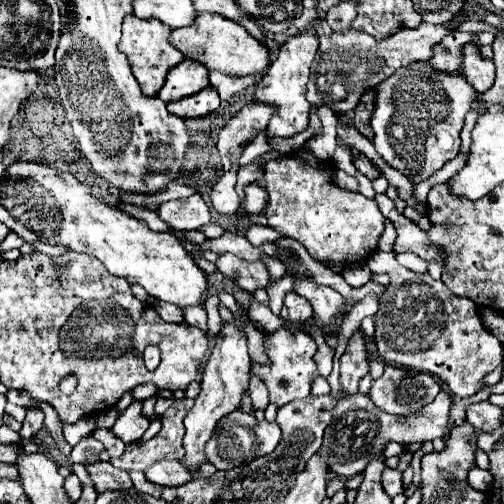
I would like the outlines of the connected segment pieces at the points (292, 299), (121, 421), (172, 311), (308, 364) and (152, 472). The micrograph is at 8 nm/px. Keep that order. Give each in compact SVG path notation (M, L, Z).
M290 291L284 297L284 305L282 305L280 317L290 321L290 323L306 323L306 321L312 319L312 307L304 297L300 297L300 295Z
M134 401L128 409L124 409L118 415L118 419L112 427L112 433L126 443L134 443L134 441L142 439L148 425L150 425L150 421L142 415L142 403Z
M158 303L156 305L156 311L166 319L166 321L174 321L174 323L178 323L180 321L180 309L176 307L176 305L172 305L172 303Z
M278 329L274 333L264 335L264 347L268 355L268 365L258 365L252 363L252 373L258 375L264 385L268 387L270 393L270 403L282 407L294 399L304 399L310 395L312 381L318 377L316 363L314 363L314 353L316 353L316 341L300 331L300 329Z
M160 461L160 463L154 463L152 467L148 467L144 471L146 479L150 483L156 483L156 485L164 485L164 487L178 487L178 485L184 485L188 483L194 475L182 467L178 461Z

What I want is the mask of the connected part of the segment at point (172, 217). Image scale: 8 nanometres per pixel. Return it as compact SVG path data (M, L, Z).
M198 193L190 195L188 199L166 201L160 205L158 211L160 217L178 231L196 231L200 229L200 225L212 221L210 207Z

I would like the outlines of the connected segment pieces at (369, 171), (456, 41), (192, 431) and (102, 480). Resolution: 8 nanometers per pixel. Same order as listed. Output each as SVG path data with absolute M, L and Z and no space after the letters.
M354 151L354 165L356 165L356 169L362 173L362 175L366 175L368 179L376 179L376 177L380 177L380 171L372 165L372 161L368 161L364 155L360 155L358 151Z
M456 31L456 33L448 35L442 41L442 45L438 47L438 51L436 51L436 55L432 57L430 63L436 69L460 71L462 69L462 53L460 53L460 49L462 49L464 43L470 43L472 39L474 39L472 33L460 33L460 31Z
M224 323L220 327L216 343L210 351L208 363L204 365L202 379L200 379L200 395L196 397L194 407L190 409L190 413L184 419L184 425L186 425L184 451L186 453L184 453L184 459L180 459L180 463L184 463L190 471L198 471L202 467L202 463L208 463L204 445L212 437L212 431L216 429L218 421L224 415L240 409L242 397L248 391L248 385L250 385L250 357L248 357L244 327Z
M96 461L96 463L90 463L86 467L90 479L92 479L92 485L96 487L96 493L104 493L108 489L124 489L124 471L112 467L110 463L102 463L102 461Z

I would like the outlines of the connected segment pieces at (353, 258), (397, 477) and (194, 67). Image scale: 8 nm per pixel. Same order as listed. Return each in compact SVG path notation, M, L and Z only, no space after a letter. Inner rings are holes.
M300 149L292 155L286 155L282 161L270 161L264 167L264 181L266 181L264 187L270 195L264 215L268 217L268 223L272 229L276 229L292 239L298 239L316 261L336 263L336 265L354 265L376 251L378 237L384 231L384 215L380 213L376 201L366 199L360 193L340 189L332 181L334 169L336 167L332 163L318 161L314 155L310 155L304 149Z
M384 469L382 487L384 487L384 491L386 491L390 497L404 493L404 487L402 487L402 473L400 473L398 469Z
M184 59L180 65L176 65L168 77L164 87L160 89L158 97L168 101L178 101L188 95L196 95L198 91L208 87L208 69L202 63L196 63L192 59Z

